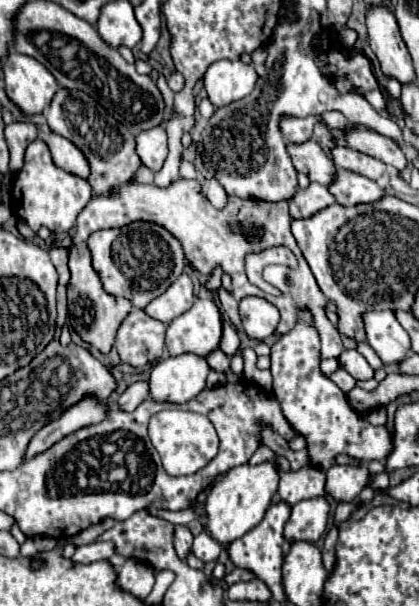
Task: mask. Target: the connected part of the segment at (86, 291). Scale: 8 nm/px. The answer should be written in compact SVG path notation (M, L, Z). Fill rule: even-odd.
M86 242L76 244L74 248L70 248L70 284L68 284L68 320L70 326L78 332L78 336L92 344L94 348L98 348L100 352L110 352L116 330L120 326L120 322L128 316L128 312L132 310L132 302L112 296L108 292L104 292L102 288L102 280L100 274L96 272L96 268L92 268L92 254L88 252Z

